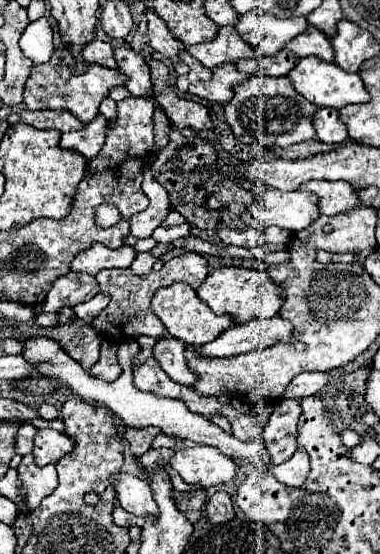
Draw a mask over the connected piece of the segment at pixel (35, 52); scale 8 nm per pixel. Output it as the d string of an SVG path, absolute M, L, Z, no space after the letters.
M39 18L27 26L21 36L21 50L35 64L47 62L53 54L53 28L47 18Z

